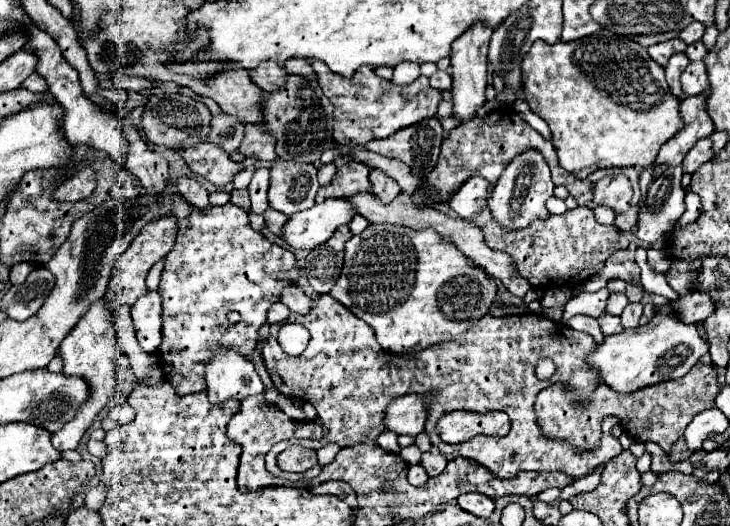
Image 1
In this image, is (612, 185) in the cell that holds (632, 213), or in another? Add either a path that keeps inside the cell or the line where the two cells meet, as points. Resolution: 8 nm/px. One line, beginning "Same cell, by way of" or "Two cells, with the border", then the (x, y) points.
Two cells, with the border (616, 213), (626, 213), (630, 209), (630, 203), (634, 194), (632, 189), (632, 182), (630, 181), (630, 176)

